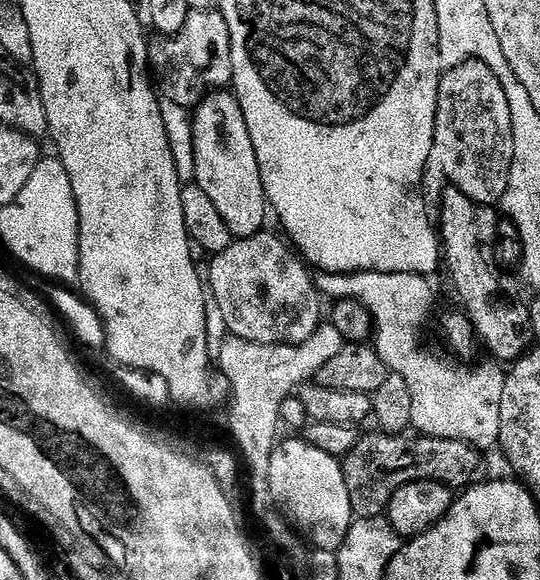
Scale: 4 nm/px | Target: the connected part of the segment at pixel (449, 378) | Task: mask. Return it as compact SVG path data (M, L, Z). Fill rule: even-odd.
M349 272L346 274L323 274L318 277L317 288L324 297L336 300L358 300L371 313L373 325L373 347L383 366L396 372L405 380L412 399L410 427L416 433L442 440L460 440L472 444L474 448L486 450L498 445L498 402L501 399L504 369L498 363L475 364L472 368L462 368L450 364L439 356L419 348L415 341L415 328L423 324L423 319L431 312L431 284L426 275L419 273Z

